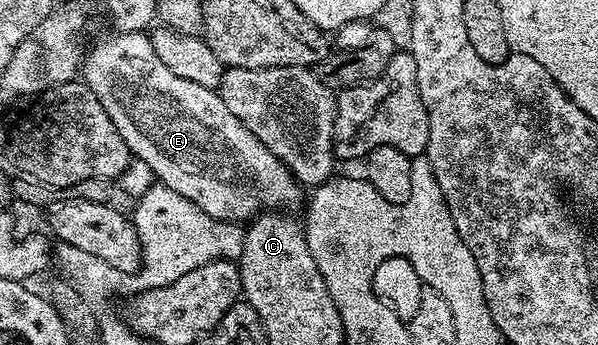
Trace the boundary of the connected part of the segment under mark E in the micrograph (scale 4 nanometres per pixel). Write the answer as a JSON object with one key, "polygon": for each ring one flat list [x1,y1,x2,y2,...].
{"polygon":[[113,32,110,38,105,38,102,42,97,42,93,47,88,47,87,53,84,55,80,77,91,88,91,92,95,92,95,96,99,96,99,104,103,104,103,108,107,112,107,116,111,116,111,124,115,124,115,128,119,132,119,136,123,136,123,140,127,144,130,155,134,159,137,158,154,174,156,181,160,185,171,188,171,192,179,196,187,196,187,200,191,204,195,204,199,208,203,208,203,212,207,212,207,216,215,216,224,222,236,222,238,224,248,223,262,212,289,212,292,206,297,206,301,202,301,193,303,187,300,182,294,178,293,173,283,164,283,160,279,160,279,156,275,156,269,149,255,137,239,120,239,116,227,109,227,104,223,104,220,93,211,88,203,88,203,84,194,84,192,80,183,80,183,76,175,76,175,72,171,72,171,68,167,68,167,64,163,64,163,60,159,60,159,56,155,56,155,48,151,41,150,35,145,32]]}

